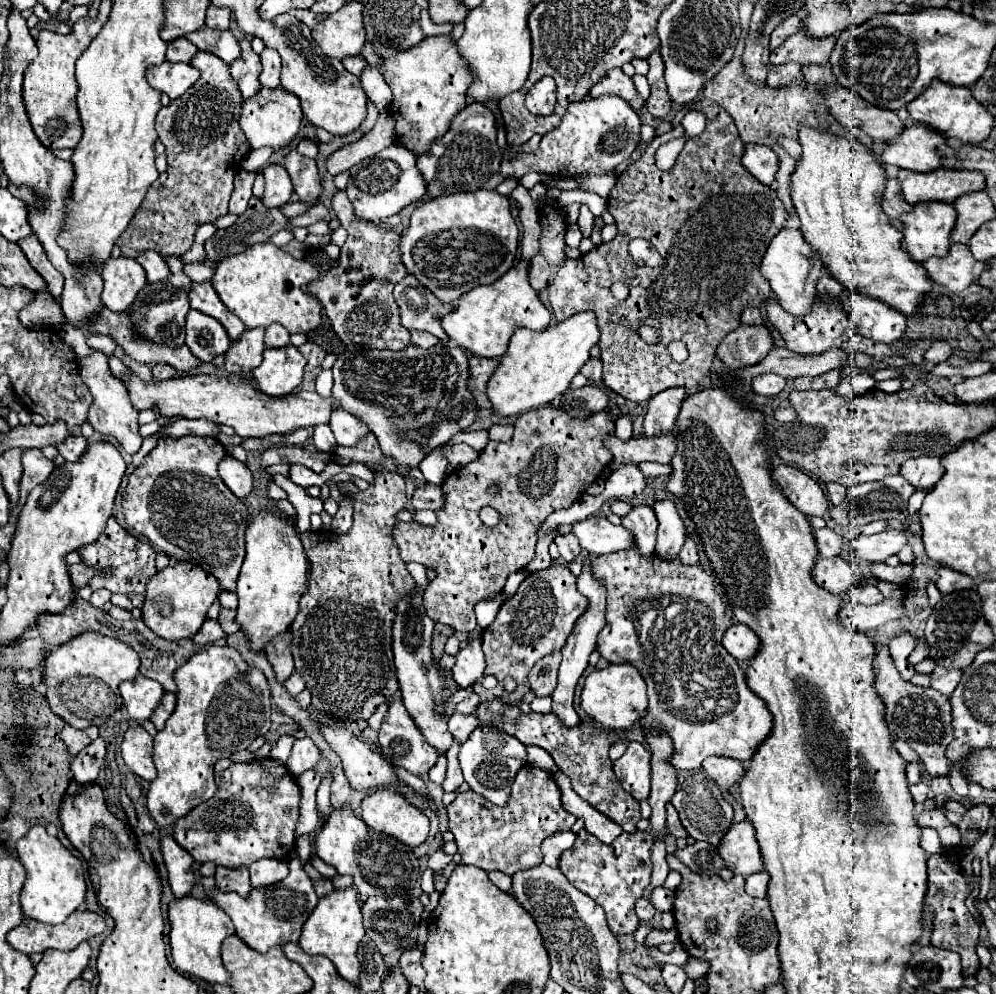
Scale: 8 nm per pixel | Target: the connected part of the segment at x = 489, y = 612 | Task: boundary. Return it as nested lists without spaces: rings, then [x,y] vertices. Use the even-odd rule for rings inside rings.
[[[495,593],[493,597],[487,597],[487,599],[481,599],[477,605],[475,605],[475,615],[477,615],[477,629],[483,631],[497,615],[497,611],[501,609],[503,605],[503,597],[505,593]]]

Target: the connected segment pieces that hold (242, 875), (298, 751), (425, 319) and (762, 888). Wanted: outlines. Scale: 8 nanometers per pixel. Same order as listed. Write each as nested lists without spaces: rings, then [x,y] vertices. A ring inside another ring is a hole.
[[[217,867],[215,873],[215,881],[217,887],[221,891],[235,891],[239,895],[249,895],[251,887],[249,887],[249,871],[241,869],[241,871],[229,871],[227,867]]]
[[[305,737],[305,739],[295,741],[293,751],[291,751],[285,765],[289,767],[289,771],[293,775],[299,775],[307,769],[315,769],[319,761],[321,761],[321,751],[317,749],[317,745],[309,737]]]
[[[409,273],[395,285],[393,295],[401,309],[403,327],[407,327],[409,331],[413,329],[429,331],[435,337],[439,337],[441,343],[447,341],[447,335],[441,329],[441,319],[453,309],[453,305],[441,303],[427,287],[423,287]]]
[[[761,871],[761,873],[753,873],[747,877],[747,883],[745,883],[745,891],[751,895],[751,897],[767,897],[767,887],[769,887],[769,875],[767,871]]]

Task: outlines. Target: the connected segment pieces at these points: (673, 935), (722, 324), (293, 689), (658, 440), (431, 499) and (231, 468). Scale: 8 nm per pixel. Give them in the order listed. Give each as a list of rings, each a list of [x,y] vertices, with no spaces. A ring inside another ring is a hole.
[[[651,929],[649,935],[647,935],[647,947],[657,947],[657,945],[667,943],[667,941],[677,941],[677,931],[675,929],[671,929],[671,931]]]
[[[699,99],[691,107],[683,107],[673,119],[673,129],[655,137],[643,157],[635,165],[627,167],[611,189],[607,209],[615,217],[619,231],[617,237],[609,243],[597,245],[581,259],[569,259],[549,285],[549,305],[557,321],[579,311],[601,309],[599,349],[603,361],[603,383],[633,403],[649,401],[653,395],[671,387],[695,389],[707,379],[707,375],[711,375],[717,345],[729,331],[741,325],[741,311],[745,307],[759,307],[771,297],[769,281],[761,275],[759,267],[771,239],[785,227],[787,211],[777,193],[757,181],[743,167],[743,149],[745,143],[739,139],[739,131],[731,115],[721,105],[709,99]],[[689,109],[703,111],[707,115],[707,127],[699,137],[687,139],[669,171],[661,171],[655,163],[655,151],[663,143],[685,135],[681,119]],[[617,281],[629,287],[629,297],[623,301],[615,299],[611,293],[611,285]],[[641,323],[655,327],[661,341],[655,345],[645,343],[639,337]],[[671,341],[683,341],[687,345],[689,357],[683,363],[671,359],[667,351]]]
[[[291,675],[287,681],[285,681],[285,687],[287,687],[287,691],[293,695],[293,697],[297,697],[303,689],[305,689],[305,681],[299,677],[299,675]]]
[[[609,433],[603,437],[605,449],[613,455],[609,469],[615,471],[621,465],[635,465],[641,461],[653,461],[667,465],[671,463],[673,451],[675,451],[675,437],[663,435],[663,437],[633,437],[633,439],[619,439],[617,435]]]
[[[423,485],[423,487],[417,487],[413,497],[411,497],[411,507],[415,511],[419,509],[441,509],[445,505],[445,497],[443,497],[443,491],[439,485]]]
[[[225,457],[219,463],[219,475],[225,481],[225,485],[239,497],[245,499],[251,489],[253,489],[253,475],[249,471],[249,467],[241,461],[237,461],[235,457]]]

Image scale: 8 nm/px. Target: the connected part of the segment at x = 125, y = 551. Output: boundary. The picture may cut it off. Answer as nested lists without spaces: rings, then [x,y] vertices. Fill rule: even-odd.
[[[111,517],[107,521],[107,527],[105,527],[105,533],[91,545],[85,545],[85,547],[79,547],[77,549],[81,553],[81,559],[83,563],[89,563],[93,567],[97,567],[97,575],[95,579],[91,579],[89,587],[91,589],[109,589],[111,593],[123,593],[131,599],[133,607],[143,607],[145,603],[145,591],[147,591],[147,581],[157,573],[155,569],[155,559],[157,553],[151,545],[131,537],[117,521],[115,517]],[[105,569],[111,569],[109,573],[105,573]]]

